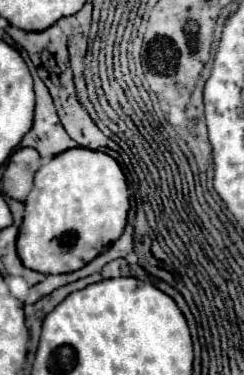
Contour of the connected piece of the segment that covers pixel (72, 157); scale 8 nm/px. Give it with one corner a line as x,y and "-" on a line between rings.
70,148
40,166
16,240
22,264
40,274
76,272
120,238
128,216
128,186
118,162
96,150

